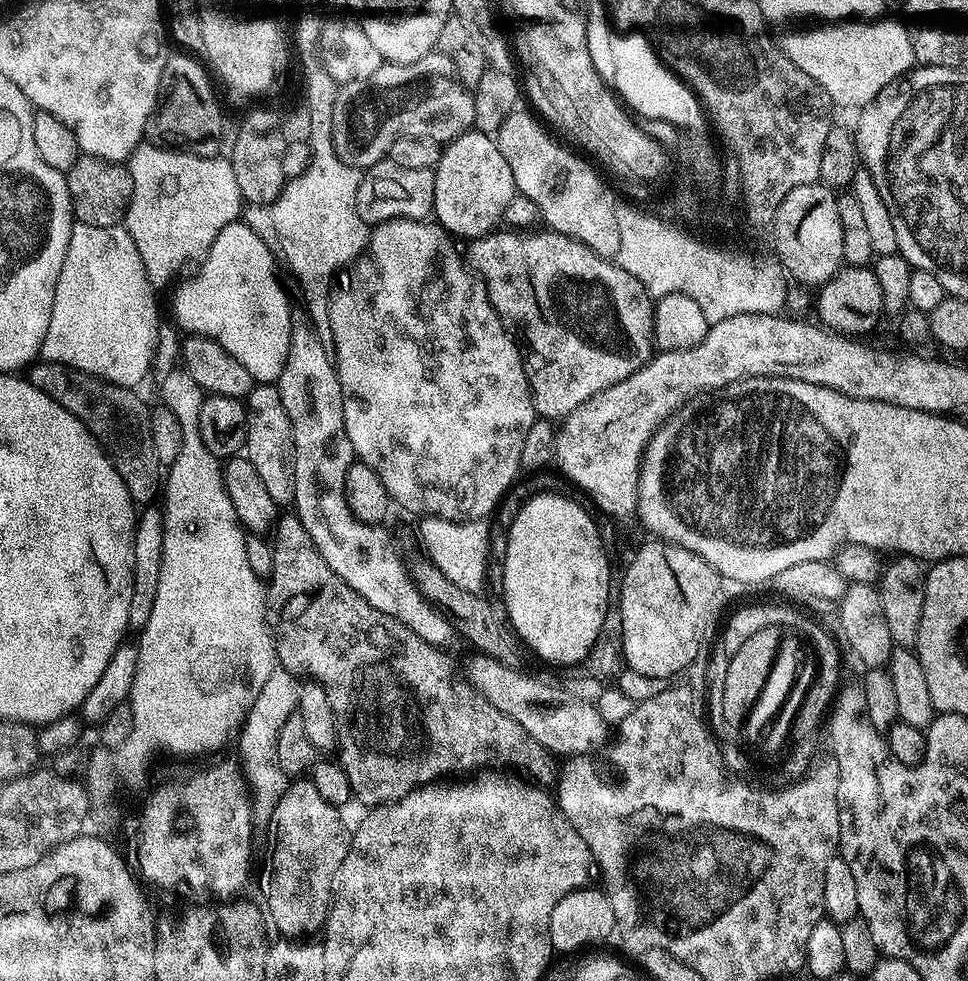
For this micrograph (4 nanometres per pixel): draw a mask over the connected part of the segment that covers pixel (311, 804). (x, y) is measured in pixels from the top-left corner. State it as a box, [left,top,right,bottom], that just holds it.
[266,778,350,938]

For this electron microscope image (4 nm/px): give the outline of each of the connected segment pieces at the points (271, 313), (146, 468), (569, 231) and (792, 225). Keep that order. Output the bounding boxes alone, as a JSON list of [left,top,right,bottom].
[[172,222,294,384],[26,362,162,506],[494,111,619,257],[770,183,844,286]]

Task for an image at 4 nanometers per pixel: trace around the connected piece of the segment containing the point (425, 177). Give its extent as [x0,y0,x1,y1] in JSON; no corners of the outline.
[356,158,435,226]

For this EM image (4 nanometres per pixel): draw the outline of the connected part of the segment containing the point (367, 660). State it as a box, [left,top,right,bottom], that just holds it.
[266,514,546,810]

